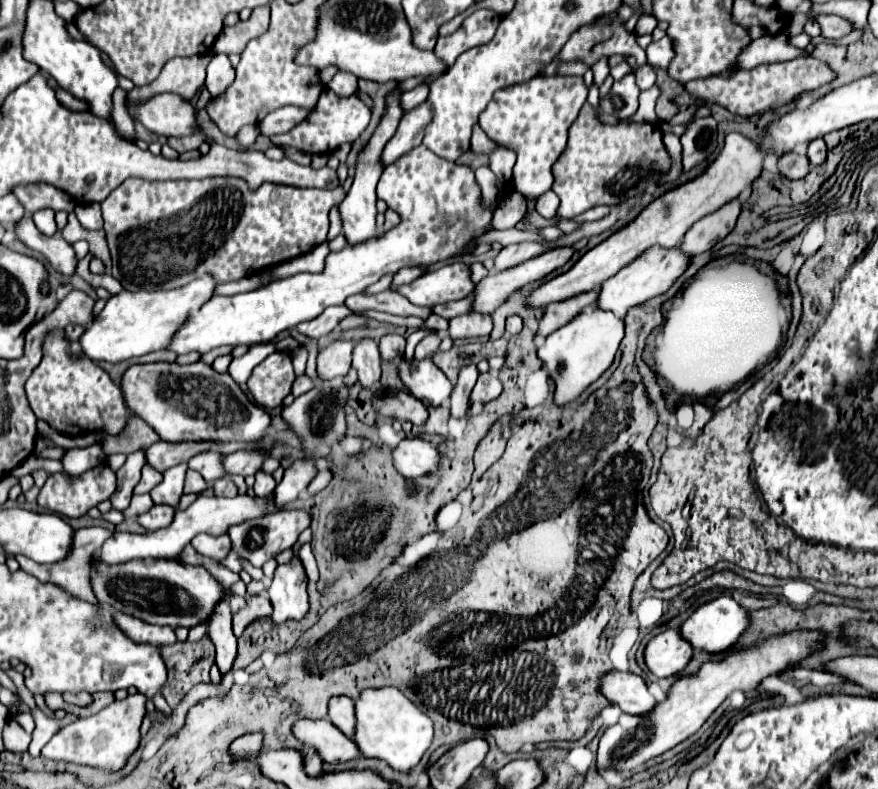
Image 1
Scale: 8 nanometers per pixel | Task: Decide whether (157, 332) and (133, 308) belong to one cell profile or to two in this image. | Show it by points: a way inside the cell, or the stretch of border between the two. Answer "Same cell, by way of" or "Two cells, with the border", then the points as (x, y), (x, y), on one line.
Same cell, by way of (144, 322)

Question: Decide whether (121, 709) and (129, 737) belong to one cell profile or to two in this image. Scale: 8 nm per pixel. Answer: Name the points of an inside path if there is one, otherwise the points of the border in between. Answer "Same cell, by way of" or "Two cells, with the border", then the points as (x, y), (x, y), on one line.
Same cell, by way of (125, 723)

